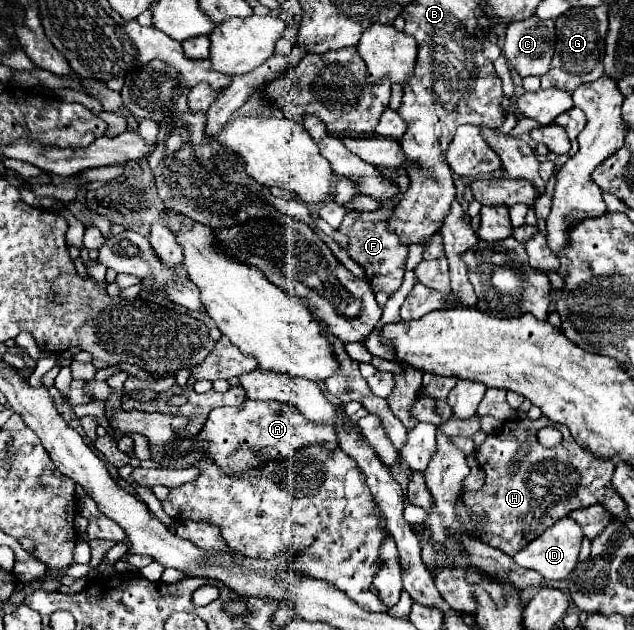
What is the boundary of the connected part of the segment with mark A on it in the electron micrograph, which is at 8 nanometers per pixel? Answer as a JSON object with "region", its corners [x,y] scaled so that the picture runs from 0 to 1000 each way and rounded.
{"region":[[[386,635],[380,644],[371,648],[339,648],[333,651],[317,689],[317,698],[330,705],[330,730],[345,737],[358,752],[380,752],[396,740],[415,737],[434,727],[456,727],[462,717],[481,705],[503,705],[516,702],[516,711],[532,708],[532,689],[522,676],[494,673],[465,644],[453,644],[446,638],[409,638],[409,635]]]}

